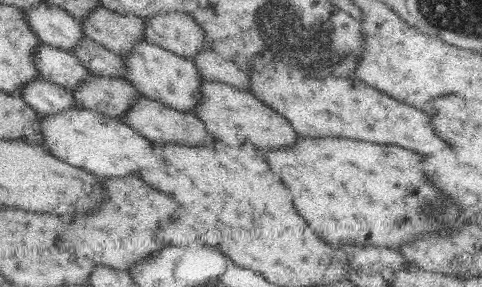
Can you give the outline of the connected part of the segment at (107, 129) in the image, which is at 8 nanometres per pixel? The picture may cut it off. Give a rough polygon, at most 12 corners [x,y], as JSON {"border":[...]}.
{"border":[[76,106],[40,114],[51,154],[95,175],[159,167],[153,141]]}

